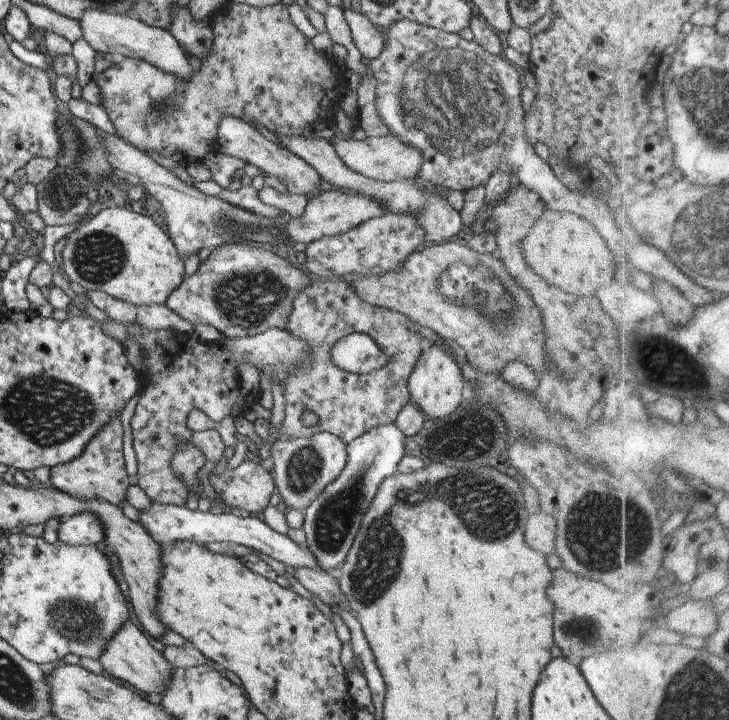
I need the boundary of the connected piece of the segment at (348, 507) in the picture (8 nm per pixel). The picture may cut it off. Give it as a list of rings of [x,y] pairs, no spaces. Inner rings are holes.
[[[393,422],[369,428],[359,438],[346,444],[346,461],[341,472],[318,495],[315,495],[302,513],[303,520],[300,529],[304,532],[308,551],[316,558],[321,569],[329,571],[337,568],[344,561],[346,552],[358,531],[362,516],[375,496],[379,483],[397,472],[396,468],[403,452],[405,452],[405,436],[399,432],[399,428]]]

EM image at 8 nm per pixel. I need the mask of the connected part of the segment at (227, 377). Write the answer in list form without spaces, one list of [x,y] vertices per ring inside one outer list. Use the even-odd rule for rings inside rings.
[[[107,317],[100,324],[101,332],[121,343],[127,338],[135,340],[141,354],[141,368],[147,374],[143,390],[131,416],[131,445],[134,450],[137,471],[135,482],[147,495],[151,503],[160,505],[185,506],[188,490],[183,487],[183,479],[170,467],[170,460],[177,451],[179,442],[189,442],[203,453],[205,460],[217,463],[225,446],[215,429],[192,431],[185,425],[185,418],[191,410],[201,410],[209,420],[219,422],[231,414],[231,408],[246,406],[253,397],[241,396],[237,366],[247,362],[258,372],[265,372],[269,378],[277,374],[277,380],[285,378],[293,364],[305,364],[310,360],[309,346],[300,338],[287,334],[284,330],[269,328],[255,336],[235,337],[227,342],[218,340],[205,344],[193,333],[172,330],[151,332],[139,328],[139,324],[121,324]]]

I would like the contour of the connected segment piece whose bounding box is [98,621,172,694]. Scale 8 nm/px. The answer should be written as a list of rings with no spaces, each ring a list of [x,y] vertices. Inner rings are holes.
[[[125,623],[106,644],[102,655],[98,658],[105,674],[123,680],[145,694],[162,693],[168,687],[172,677],[172,666],[157,650],[151,647],[147,638],[143,636],[132,623]]]

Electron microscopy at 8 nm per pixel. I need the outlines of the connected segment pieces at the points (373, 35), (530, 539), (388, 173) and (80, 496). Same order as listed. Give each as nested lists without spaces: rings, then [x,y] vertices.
[[[345,9],[343,18],[349,28],[353,45],[359,52],[359,55],[373,60],[381,54],[384,46],[383,32],[373,26],[363,14]]]
[[[544,512],[533,513],[524,524],[525,544],[533,550],[541,550],[545,555],[555,549],[555,522]]]
[[[340,135],[331,136],[333,152],[345,166],[364,176],[366,179],[375,181],[391,182],[411,178],[417,180],[417,172],[421,166],[421,152],[415,150],[413,146],[403,144],[395,136],[366,137],[363,140],[353,140],[352,137],[342,138]]]
[[[120,415],[111,418],[105,426],[101,426],[95,436],[85,444],[83,452],[68,463],[58,464],[50,468],[51,484],[54,488],[75,497],[80,501],[101,499],[116,507],[125,502],[125,489],[129,485],[125,465],[123,465],[123,428],[121,427]]]

